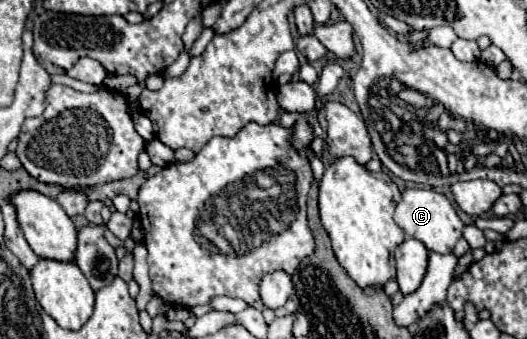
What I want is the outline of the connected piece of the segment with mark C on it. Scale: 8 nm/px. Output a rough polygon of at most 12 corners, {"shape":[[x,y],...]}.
{"shape":[[434,189],[402,191],[394,221],[436,253],[452,251],[464,223]]}

